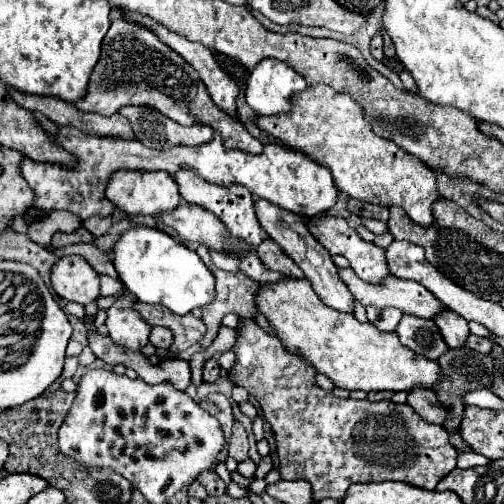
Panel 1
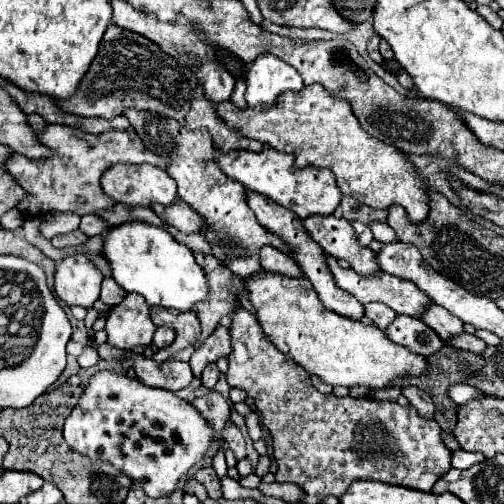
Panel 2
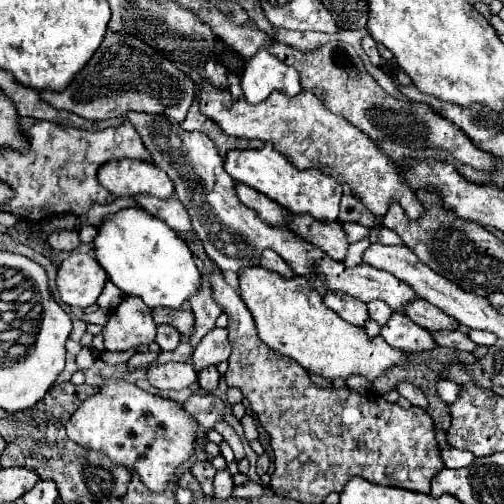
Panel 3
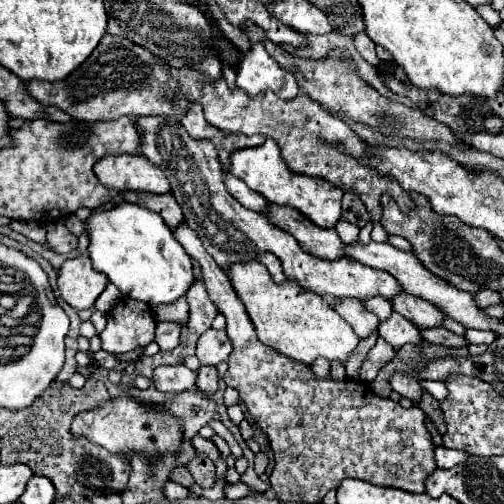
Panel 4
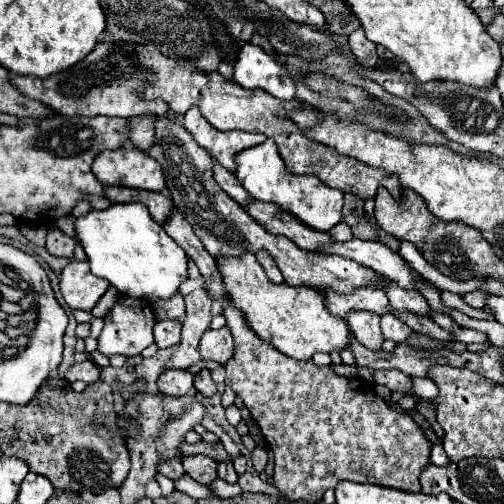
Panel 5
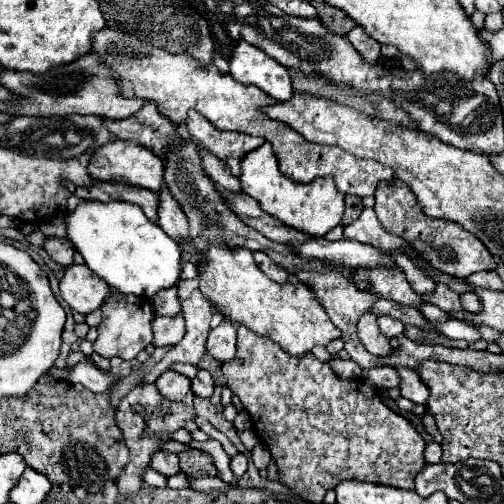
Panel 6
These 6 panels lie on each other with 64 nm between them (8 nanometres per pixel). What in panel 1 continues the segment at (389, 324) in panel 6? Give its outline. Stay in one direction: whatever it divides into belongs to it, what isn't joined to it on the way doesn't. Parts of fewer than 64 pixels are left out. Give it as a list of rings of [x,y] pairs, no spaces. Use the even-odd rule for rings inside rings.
[[[404,316],[396,328],[396,334],[406,348],[426,356],[428,360],[438,360],[444,352],[448,352],[448,344],[444,342],[434,320]]]

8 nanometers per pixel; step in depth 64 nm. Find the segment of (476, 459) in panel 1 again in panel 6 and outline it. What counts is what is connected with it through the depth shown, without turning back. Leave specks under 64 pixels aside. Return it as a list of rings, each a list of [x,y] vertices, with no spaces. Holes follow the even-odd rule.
[[[430,442],[424,450],[424,456],[426,456],[428,464],[440,464],[442,462],[442,446],[436,442]]]

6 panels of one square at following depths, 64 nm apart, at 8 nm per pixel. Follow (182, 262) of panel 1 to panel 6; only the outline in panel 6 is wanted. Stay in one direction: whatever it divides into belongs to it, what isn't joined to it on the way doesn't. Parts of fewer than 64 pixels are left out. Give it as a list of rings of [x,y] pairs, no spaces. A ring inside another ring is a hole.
[[[86,202],[86,204],[80,204],[74,212],[68,212],[66,222],[68,222],[68,240],[84,256],[86,266],[94,274],[98,274],[102,280],[106,280],[110,288],[116,288],[122,294],[152,298],[156,296],[156,292],[178,284],[182,274],[180,246],[168,234],[164,234],[156,222],[150,222],[140,206],[124,204],[124,202],[108,202],[108,204]]]

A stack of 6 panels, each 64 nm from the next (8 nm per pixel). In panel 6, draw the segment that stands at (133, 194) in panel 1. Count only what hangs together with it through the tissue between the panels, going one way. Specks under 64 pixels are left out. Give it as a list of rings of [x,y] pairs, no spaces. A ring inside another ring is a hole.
[[[112,140],[112,142],[104,144],[100,150],[96,150],[88,164],[88,172],[94,180],[100,180],[100,182],[122,182],[122,184],[146,188],[152,192],[158,192],[164,186],[162,160],[154,152],[146,150],[140,144],[134,144],[130,140]]]

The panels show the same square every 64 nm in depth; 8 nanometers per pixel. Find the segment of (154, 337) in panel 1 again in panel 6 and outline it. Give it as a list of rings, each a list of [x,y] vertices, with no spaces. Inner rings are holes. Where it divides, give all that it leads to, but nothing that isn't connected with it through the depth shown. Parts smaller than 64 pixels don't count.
[[[154,318],[152,322],[152,332],[154,332],[154,340],[152,344],[156,348],[170,348],[176,346],[182,336],[184,336],[184,318]]]

